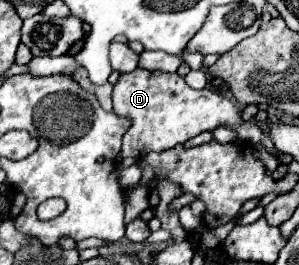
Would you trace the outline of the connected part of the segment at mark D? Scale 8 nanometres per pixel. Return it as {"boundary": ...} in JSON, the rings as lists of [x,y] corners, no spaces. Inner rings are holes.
{"boundary":[[[136,68],[130,74],[122,74],[112,92],[114,112],[130,120],[130,128],[124,134],[122,156],[146,156],[148,152],[162,152],[176,144],[184,144],[188,138],[198,136],[206,130],[216,130],[218,126],[258,126],[256,118],[244,120],[242,110],[226,96],[210,88],[194,90],[178,74],[150,72]]]}

